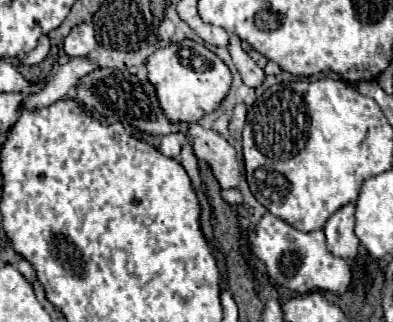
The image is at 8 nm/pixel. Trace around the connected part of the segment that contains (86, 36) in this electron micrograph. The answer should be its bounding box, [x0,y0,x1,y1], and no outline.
[64,23,96,57]

